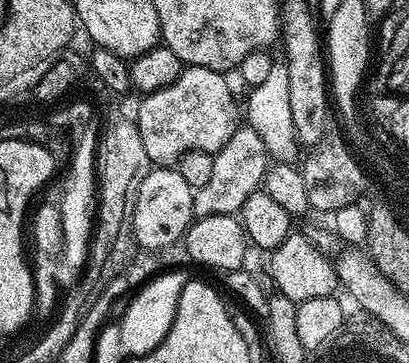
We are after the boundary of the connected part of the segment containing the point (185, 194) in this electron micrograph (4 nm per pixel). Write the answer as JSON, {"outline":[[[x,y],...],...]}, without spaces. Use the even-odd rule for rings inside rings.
{"outline":[[[151,167],[140,182],[134,203],[134,243],[142,248],[166,248],[183,239],[186,229],[195,219],[193,198],[195,189],[184,182],[177,167]]]}

